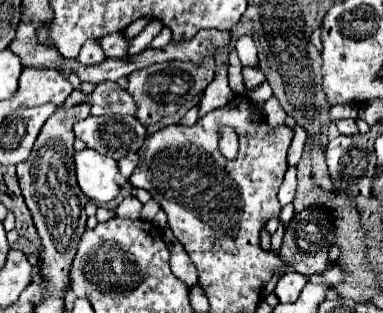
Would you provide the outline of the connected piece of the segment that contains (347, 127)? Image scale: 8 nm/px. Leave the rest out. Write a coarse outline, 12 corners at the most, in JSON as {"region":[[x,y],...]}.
{"region":[[340,119],[335,125],[342,135],[359,133],[355,119]]}

